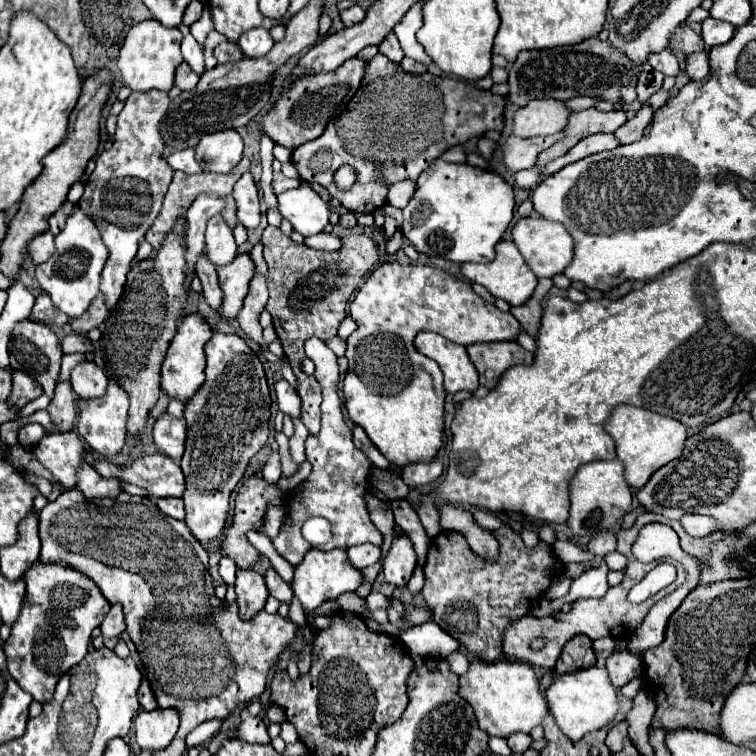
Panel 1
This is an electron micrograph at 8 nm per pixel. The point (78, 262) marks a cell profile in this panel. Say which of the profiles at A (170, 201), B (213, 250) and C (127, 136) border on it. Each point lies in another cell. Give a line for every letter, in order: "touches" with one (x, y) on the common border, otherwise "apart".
A: apart
B: apart
C: touches (105, 245)

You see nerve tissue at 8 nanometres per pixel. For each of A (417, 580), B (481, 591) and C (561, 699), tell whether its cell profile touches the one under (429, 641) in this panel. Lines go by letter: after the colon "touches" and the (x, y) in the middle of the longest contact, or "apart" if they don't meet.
A: apart
B: touches (447, 633)
C: apart

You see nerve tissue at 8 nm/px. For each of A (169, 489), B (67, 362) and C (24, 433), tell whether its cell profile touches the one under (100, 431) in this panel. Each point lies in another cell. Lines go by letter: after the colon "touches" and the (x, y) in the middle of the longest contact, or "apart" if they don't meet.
A: touches (105, 457)
B: apart
C: apart

